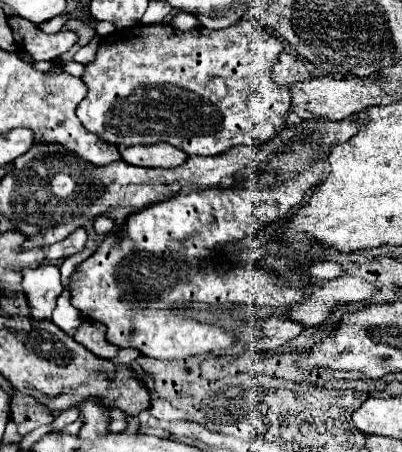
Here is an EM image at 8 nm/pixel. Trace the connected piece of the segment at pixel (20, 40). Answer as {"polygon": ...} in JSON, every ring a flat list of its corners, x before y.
{"polygon":[[13,16,11,28,13,28,13,38,17,46,27,50,35,60,53,60,63,52,67,52,77,40,75,32,57,32,49,36,43,30,39,30,37,24,21,16]]}

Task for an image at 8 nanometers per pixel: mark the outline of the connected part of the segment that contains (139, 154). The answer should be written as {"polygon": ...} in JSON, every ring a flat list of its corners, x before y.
{"polygon":[[153,144,153,146,131,146,119,150,121,160,131,166,143,166,143,168,175,168,181,166,181,162,187,158,169,144]]}

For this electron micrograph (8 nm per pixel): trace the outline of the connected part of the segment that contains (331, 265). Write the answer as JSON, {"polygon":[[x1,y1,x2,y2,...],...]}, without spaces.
{"polygon":[[317,262,313,266,309,266,309,274,313,278,321,278,321,280,333,280,345,274,343,266,337,262]]}

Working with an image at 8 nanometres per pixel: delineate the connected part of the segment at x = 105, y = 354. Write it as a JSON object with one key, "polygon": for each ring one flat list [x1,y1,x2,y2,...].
{"polygon":[[83,320,77,328,77,332,73,334,73,338,101,358,111,360,117,354,117,346,109,346,109,342,105,342,105,326,97,324,97,322]]}

